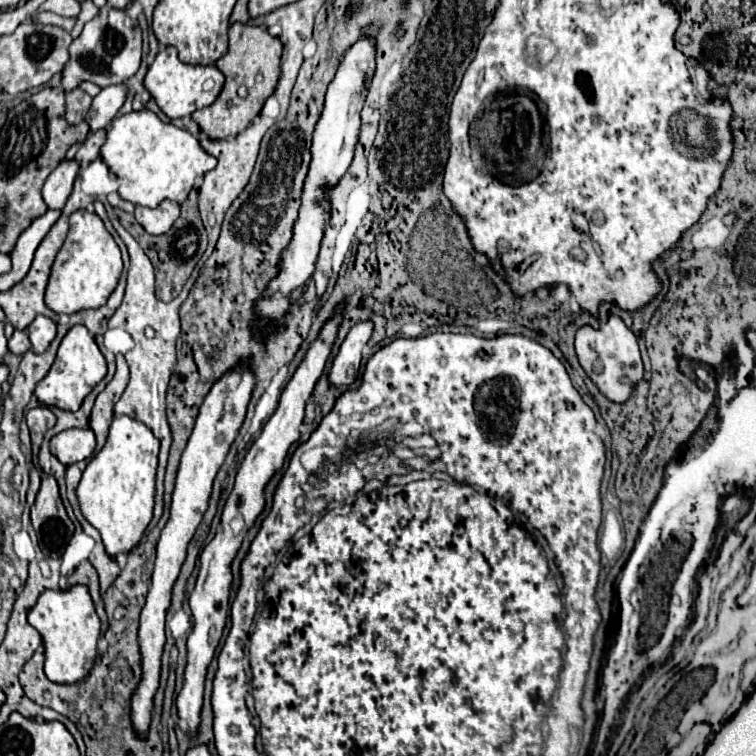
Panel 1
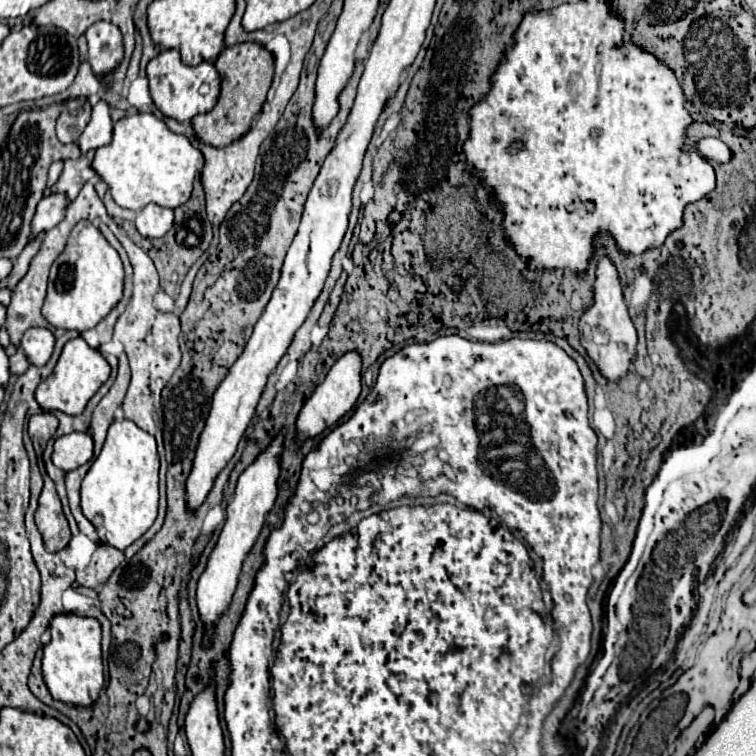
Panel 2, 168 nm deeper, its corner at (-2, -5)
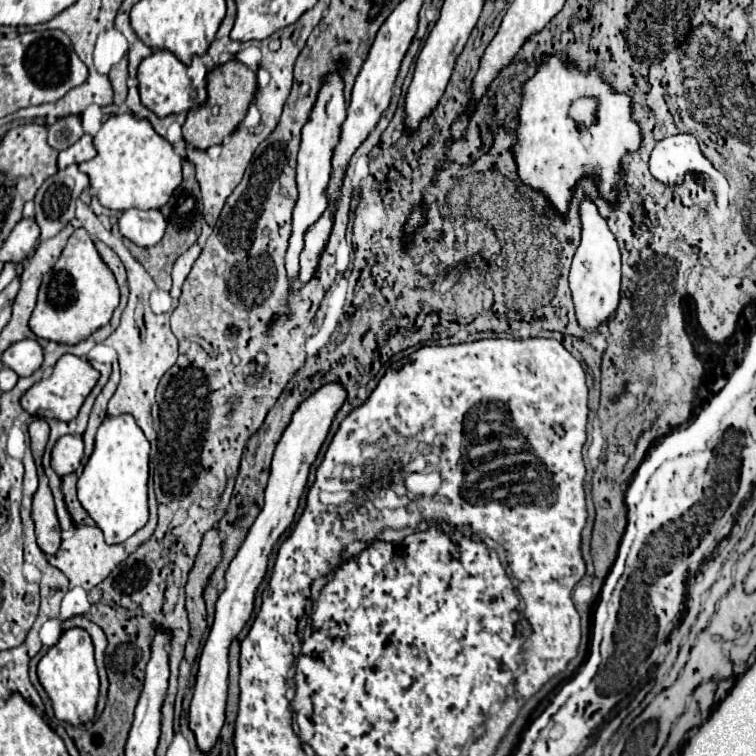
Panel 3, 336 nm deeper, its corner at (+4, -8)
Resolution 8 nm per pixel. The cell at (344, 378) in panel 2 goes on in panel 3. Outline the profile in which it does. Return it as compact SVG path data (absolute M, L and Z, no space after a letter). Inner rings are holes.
M324 384L320 390L316 390L308 400L300 404L300 408L294 412L290 426L284 430L276 452L272 460L270 480L266 486L266 504L254 524L250 526L244 544L240 546L238 554L230 562L226 576L224 576L224 590L216 602L216 618L210 630L210 636L204 644L202 656L200 656L200 668L196 676L194 686L194 698L190 704L190 728L196 734L200 750L208 752L218 738L218 732L224 724L224 706L226 706L226 690L228 690L228 648L232 638L236 638L246 622L252 616L254 610L254 596L260 586L260 582L266 576L268 570L268 556L278 542L278 538L290 528L294 514L300 504L300 496L304 492L308 470L312 462L316 460L316 454L322 446L322 442L328 436L330 424L334 420L334 414L340 410L340 406L346 400L346 390L336 384Z

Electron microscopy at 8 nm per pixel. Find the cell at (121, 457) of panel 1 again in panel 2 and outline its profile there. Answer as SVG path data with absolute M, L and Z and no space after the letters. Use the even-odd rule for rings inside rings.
M116 419L110 429L100 455L94 459L82 481L82 513L100 531L102 539L126 549L140 539L156 519L158 513L158 449L150 433L136 423Z

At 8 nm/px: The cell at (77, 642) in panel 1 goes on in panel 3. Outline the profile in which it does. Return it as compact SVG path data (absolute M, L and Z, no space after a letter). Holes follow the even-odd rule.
M82 628L66 630L58 640L58 644L52 646L46 652L46 656L42 656L38 664L38 678L52 702L58 720L76 726L76 724L86 724L88 720L94 718L100 682L94 664L94 646L86 630Z

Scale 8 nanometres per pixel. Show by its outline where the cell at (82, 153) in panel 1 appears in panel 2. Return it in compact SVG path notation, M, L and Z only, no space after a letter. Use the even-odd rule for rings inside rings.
M94 151L84 153L78 159L64 161L64 171L62 171L58 183L52 187L52 191L62 191L72 201L78 195L78 191L82 189L82 185L96 175L96 171L92 169L92 159L94 159Z

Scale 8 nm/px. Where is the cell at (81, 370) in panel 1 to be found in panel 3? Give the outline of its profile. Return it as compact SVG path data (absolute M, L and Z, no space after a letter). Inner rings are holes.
M64 354L56 366L50 378L40 380L38 384L34 384L22 398L20 404L22 408L36 418L56 418L56 420L64 420L70 422L76 418L82 402L86 400L86 396L90 394L90 390L94 388L94 384L98 382L100 372L92 368L92 364L84 358L78 358L74 354Z

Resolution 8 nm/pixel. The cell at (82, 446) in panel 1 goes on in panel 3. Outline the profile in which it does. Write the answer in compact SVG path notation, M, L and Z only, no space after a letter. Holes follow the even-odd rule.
M62 436L52 450L52 468L58 476L66 476L80 468L82 456L84 456L82 436Z

